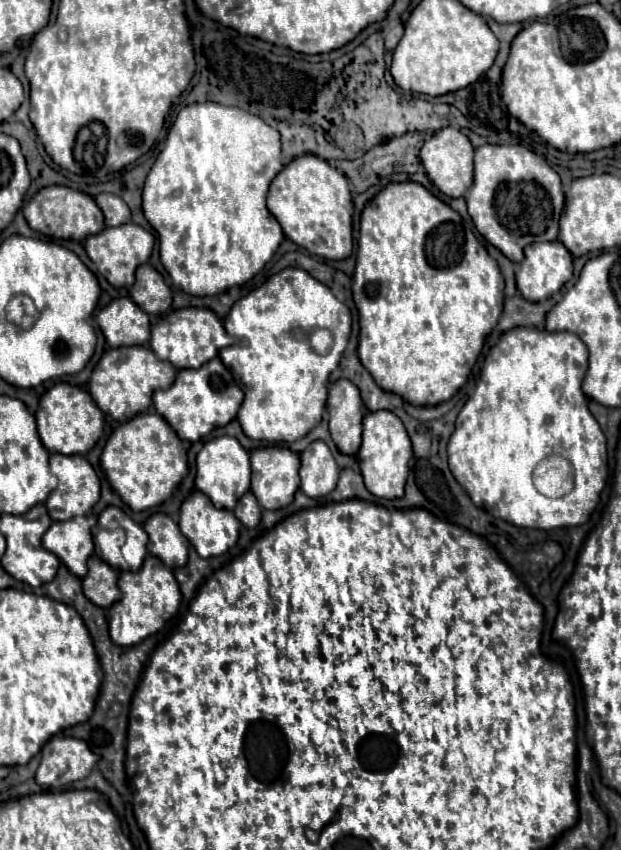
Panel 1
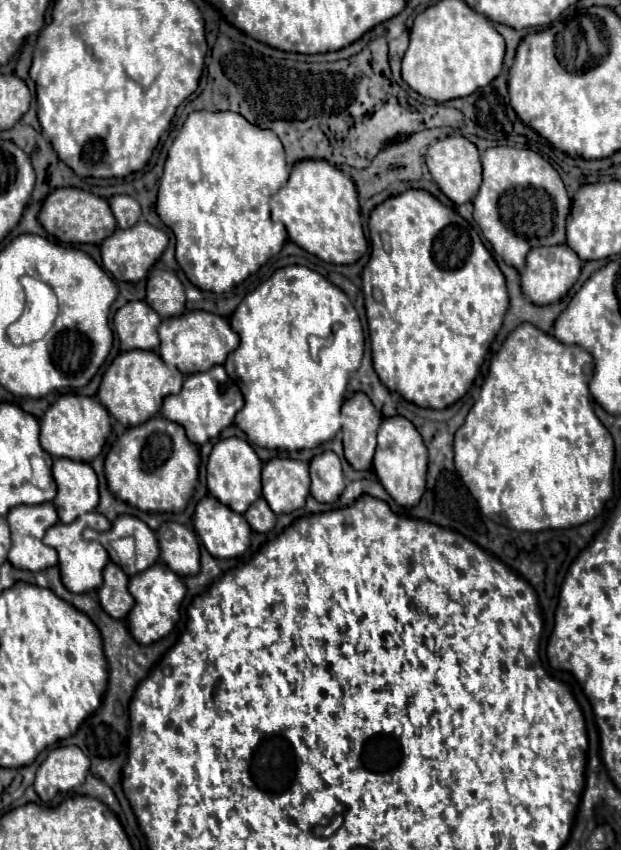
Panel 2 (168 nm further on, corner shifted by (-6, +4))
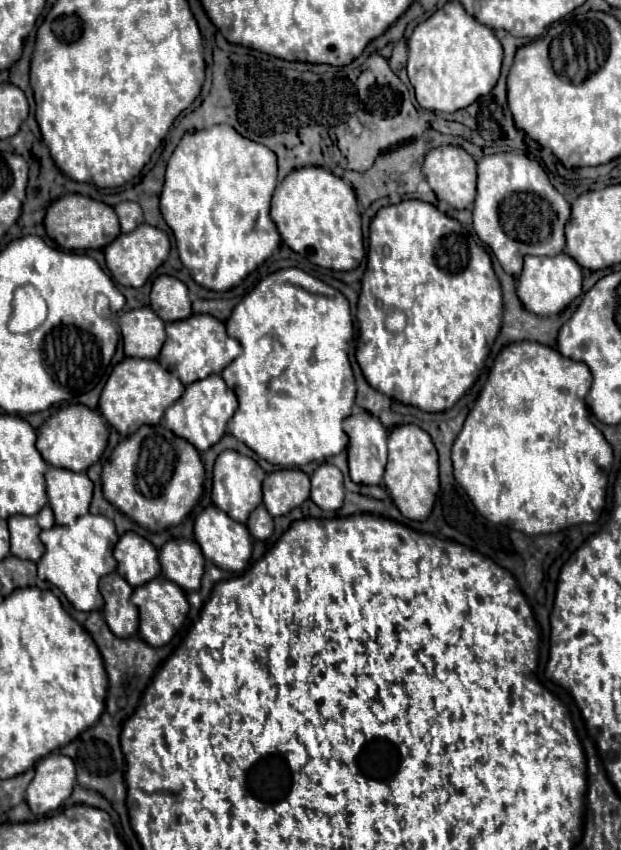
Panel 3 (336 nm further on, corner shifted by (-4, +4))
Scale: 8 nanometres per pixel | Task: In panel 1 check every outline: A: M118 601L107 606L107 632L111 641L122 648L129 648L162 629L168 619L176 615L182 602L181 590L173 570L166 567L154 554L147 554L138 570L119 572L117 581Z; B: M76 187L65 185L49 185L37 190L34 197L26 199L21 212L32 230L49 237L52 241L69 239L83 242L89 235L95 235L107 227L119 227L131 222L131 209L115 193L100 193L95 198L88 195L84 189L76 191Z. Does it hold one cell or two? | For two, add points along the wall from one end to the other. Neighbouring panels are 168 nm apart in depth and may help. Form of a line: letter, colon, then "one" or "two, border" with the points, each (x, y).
A: one
B: two, border (95, 198), (94, 202), (101, 211), (105, 225)

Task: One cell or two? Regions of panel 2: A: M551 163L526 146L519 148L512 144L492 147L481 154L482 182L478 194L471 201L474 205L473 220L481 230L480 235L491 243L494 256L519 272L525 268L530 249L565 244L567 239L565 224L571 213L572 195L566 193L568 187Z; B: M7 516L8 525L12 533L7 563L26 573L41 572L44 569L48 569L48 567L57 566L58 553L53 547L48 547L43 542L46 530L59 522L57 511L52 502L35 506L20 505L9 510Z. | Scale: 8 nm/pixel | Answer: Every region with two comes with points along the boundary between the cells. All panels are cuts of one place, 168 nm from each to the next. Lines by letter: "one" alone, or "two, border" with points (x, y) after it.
A: one
B: one

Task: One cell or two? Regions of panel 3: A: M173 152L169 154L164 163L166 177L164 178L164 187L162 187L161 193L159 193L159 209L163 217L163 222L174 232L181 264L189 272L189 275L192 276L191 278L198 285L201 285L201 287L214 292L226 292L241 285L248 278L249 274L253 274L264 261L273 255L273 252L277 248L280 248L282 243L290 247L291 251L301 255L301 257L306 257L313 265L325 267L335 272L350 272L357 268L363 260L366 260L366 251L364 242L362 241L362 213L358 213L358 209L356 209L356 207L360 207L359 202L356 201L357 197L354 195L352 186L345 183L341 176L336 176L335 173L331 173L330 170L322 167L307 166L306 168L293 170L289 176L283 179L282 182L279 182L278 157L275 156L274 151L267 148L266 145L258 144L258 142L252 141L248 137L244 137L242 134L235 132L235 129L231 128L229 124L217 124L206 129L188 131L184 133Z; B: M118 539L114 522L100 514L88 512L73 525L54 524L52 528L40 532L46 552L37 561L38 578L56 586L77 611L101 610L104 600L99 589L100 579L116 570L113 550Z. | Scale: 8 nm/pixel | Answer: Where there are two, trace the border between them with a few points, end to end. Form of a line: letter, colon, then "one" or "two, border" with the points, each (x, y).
A: two, border (279, 182), (271, 194), (269, 215), (282, 242)
B: one

